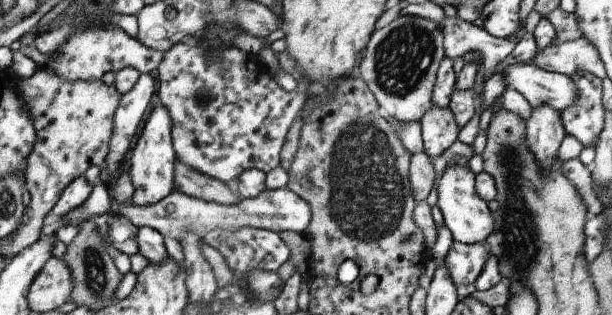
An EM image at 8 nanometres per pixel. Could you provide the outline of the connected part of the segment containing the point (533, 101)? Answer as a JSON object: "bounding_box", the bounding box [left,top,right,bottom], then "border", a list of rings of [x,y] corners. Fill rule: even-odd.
{"bounding_box":[501,62,578,111],"border":[[[529,62],[508,65],[501,73],[506,87],[523,95],[532,109],[550,105],[562,111],[578,101],[578,87],[570,76],[546,71]]]}

